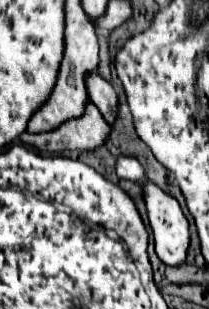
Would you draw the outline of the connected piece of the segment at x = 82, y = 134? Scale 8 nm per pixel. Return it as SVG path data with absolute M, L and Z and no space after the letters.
M89 104L85 114L77 120L69 120L45 134L23 132L19 138L23 144L35 146L47 152L61 152L61 150L89 152L89 150L101 148L109 138L109 132L111 132L111 126L103 120L95 104Z

